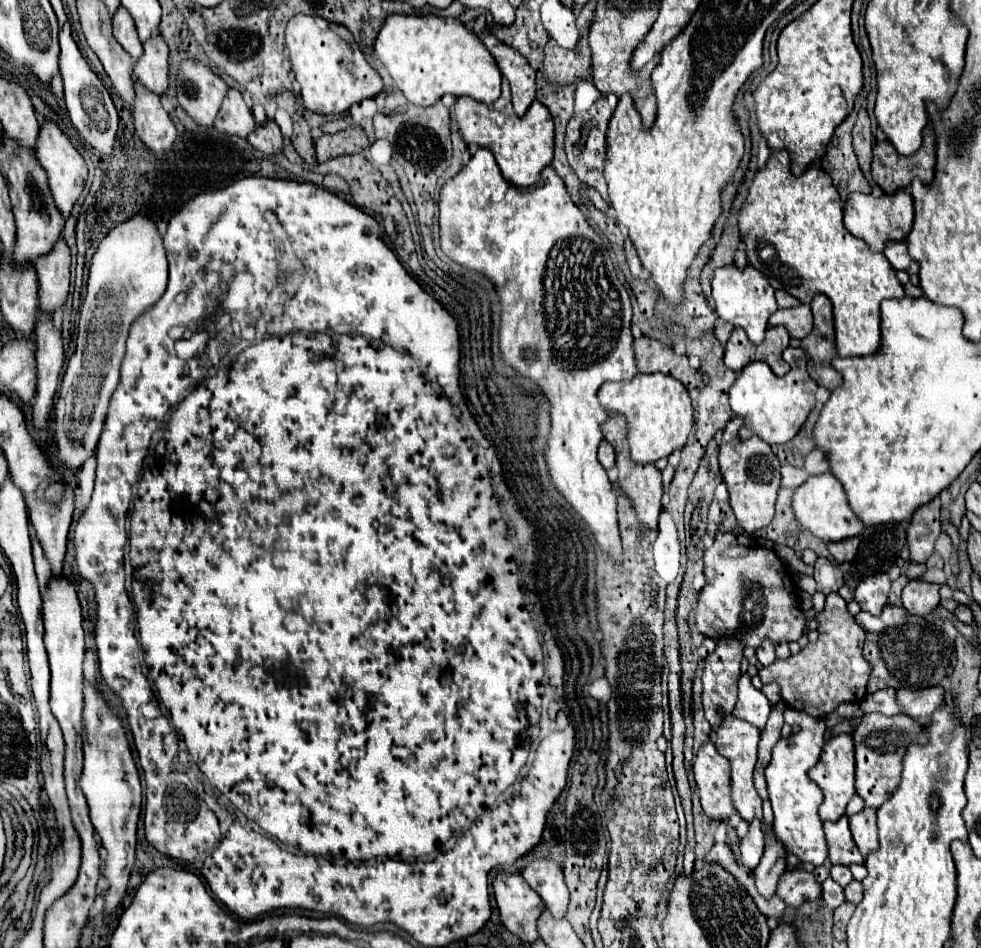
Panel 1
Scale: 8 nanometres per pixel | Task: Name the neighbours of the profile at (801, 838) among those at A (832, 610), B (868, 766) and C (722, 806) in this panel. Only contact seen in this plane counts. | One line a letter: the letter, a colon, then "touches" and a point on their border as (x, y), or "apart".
A: touches (805, 712)
B: apart
C: apart

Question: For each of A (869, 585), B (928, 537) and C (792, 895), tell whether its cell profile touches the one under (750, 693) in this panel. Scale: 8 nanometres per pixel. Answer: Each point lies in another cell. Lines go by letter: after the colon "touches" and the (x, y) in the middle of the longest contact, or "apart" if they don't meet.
A: apart
B: apart
C: apart

